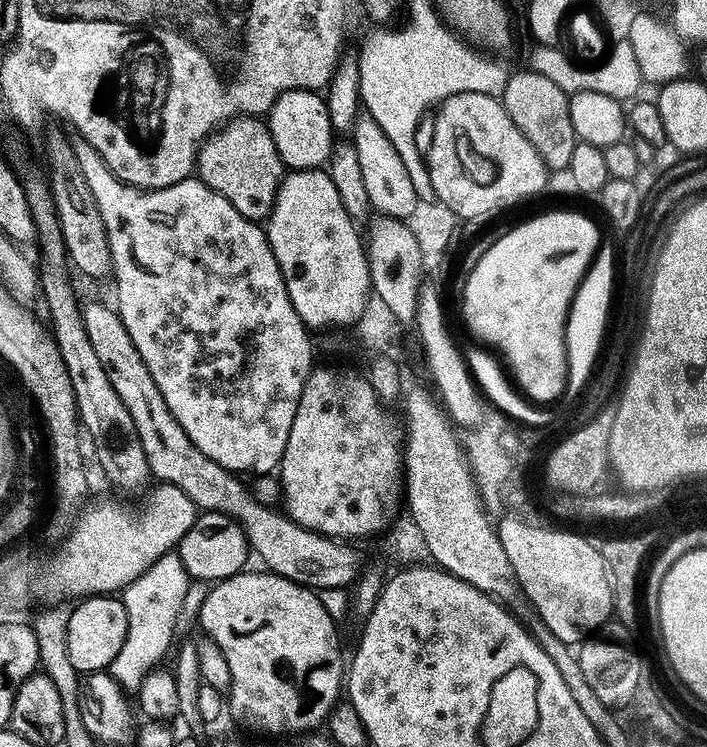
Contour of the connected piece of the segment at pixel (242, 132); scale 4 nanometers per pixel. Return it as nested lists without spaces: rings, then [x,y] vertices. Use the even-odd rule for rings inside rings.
[[[236,116],[228,123],[220,125],[201,144],[200,153],[196,155],[195,171],[203,184],[210,186],[210,190],[222,194],[222,198],[226,198],[226,202],[230,202],[230,206],[234,206],[238,214],[242,214],[248,220],[264,222],[272,212],[280,182],[286,175],[286,165],[282,162],[278,146],[274,146],[274,138],[263,119],[255,116]]]

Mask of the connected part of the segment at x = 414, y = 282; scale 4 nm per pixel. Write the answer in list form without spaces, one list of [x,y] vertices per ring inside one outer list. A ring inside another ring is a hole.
[[[373,215],[366,224],[366,251],[372,292],[390,306],[395,321],[411,325],[415,321],[418,297],[424,282],[422,252],[407,221],[392,216]]]

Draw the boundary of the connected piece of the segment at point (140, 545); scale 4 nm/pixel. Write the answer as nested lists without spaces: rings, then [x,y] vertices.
[[[161,482],[156,486],[156,489],[153,487],[147,493],[149,496],[144,504],[144,512],[131,512],[120,504],[104,504],[97,512],[89,511],[83,517],[84,525],[74,529],[72,537],[64,544],[62,566],[56,564],[52,568],[54,591],[62,592],[66,596],[76,596],[75,598],[119,593],[130,582],[137,580],[159,556],[173,551],[179,545],[180,540],[195,525],[198,508],[179,486]]]

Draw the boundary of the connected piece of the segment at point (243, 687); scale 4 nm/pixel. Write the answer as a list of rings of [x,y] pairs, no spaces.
[[[245,570],[237,572],[228,580],[213,583],[208,589],[208,597],[202,602],[198,617],[205,628],[207,639],[220,648],[228,663],[232,675],[232,712],[248,724],[248,728],[255,730],[260,725],[262,710],[274,710],[274,666],[278,666],[278,674],[286,678],[296,678],[312,696],[314,684],[312,676],[316,672],[330,672],[330,674],[346,674],[346,660],[340,657],[340,636],[336,633],[336,624],[328,613],[328,608],[319,600],[313,589],[290,581],[285,577],[276,576],[267,570],[251,572]]]

